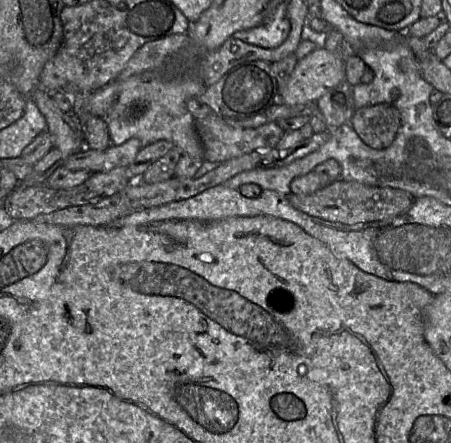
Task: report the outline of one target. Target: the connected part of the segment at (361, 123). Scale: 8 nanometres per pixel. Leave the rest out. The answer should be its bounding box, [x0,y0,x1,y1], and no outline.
[350,103,401,148]

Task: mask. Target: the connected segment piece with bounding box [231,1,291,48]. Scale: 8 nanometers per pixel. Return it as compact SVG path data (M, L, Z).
M287 1L280 4L264 24L235 32L231 37L263 48L276 48L288 37L291 24L286 12Z

